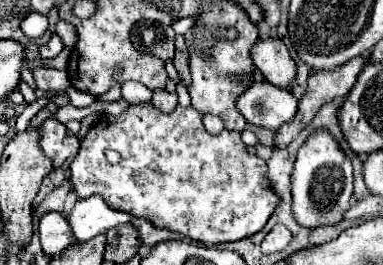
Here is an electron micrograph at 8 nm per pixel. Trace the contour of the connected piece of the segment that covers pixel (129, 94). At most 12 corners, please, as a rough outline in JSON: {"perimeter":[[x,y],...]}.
{"perimeter":[[128,80],[122,84],[122,98],[136,106],[148,104],[152,90]]}

